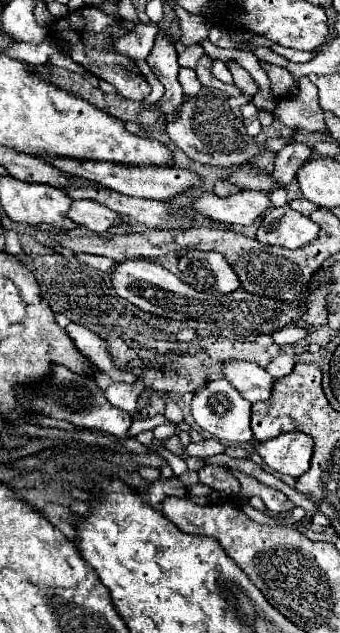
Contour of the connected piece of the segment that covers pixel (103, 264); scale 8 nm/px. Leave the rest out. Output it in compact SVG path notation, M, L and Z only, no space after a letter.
M77 254L77 258L79 258L81 262L85 262L85 264L89 264L91 268L101 270L101 272L113 272L113 270L115 270L115 266L117 266L117 262L115 262L115 260L111 260L111 258L107 258L107 256L95 256L95 254Z

